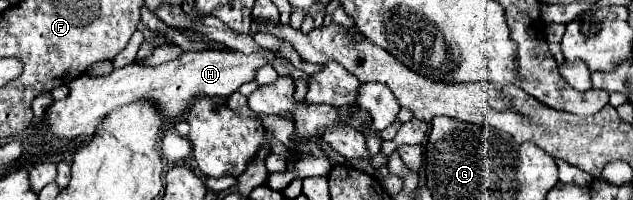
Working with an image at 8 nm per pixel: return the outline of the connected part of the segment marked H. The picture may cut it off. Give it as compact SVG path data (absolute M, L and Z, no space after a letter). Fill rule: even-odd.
M202 51L202 53L182 53L178 59L162 63L158 67L142 67L138 63L126 65L122 69L114 69L110 75L92 77L82 73L78 79L70 83L70 93L62 101L52 101L52 105L44 111L44 115L34 123L34 127L42 127L40 135L50 135L52 139L76 139L92 135L96 125L112 111L114 107L150 99L154 101L168 119L182 117L188 105L194 103L198 95L208 97L230 97L242 83L252 81L258 67L268 65L272 59L270 51L260 51L254 55L244 55L240 51Z

